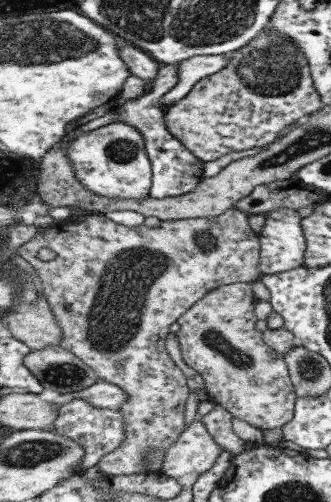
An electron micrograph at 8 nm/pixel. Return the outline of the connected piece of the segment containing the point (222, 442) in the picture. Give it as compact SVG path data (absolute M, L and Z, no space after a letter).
M217 405L211 412L205 416L197 418L213 440L221 447L227 449L232 457L240 454L245 448L245 441L237 437L232 431L233 417L223 406Z

